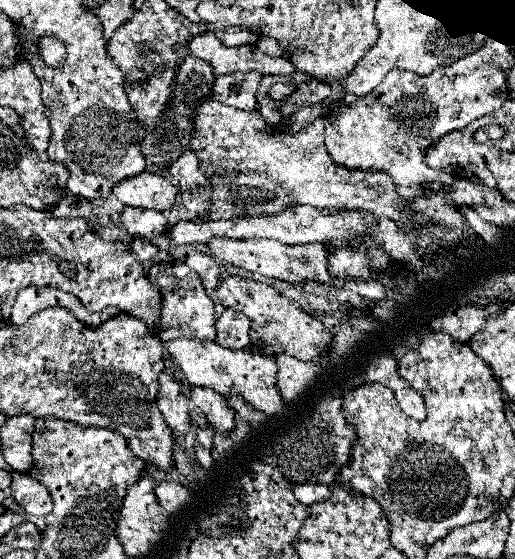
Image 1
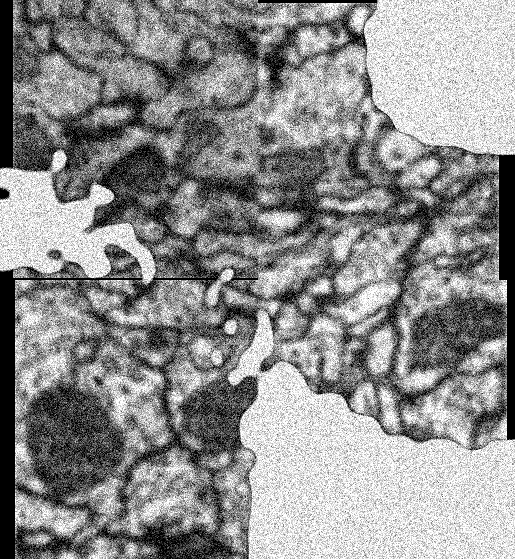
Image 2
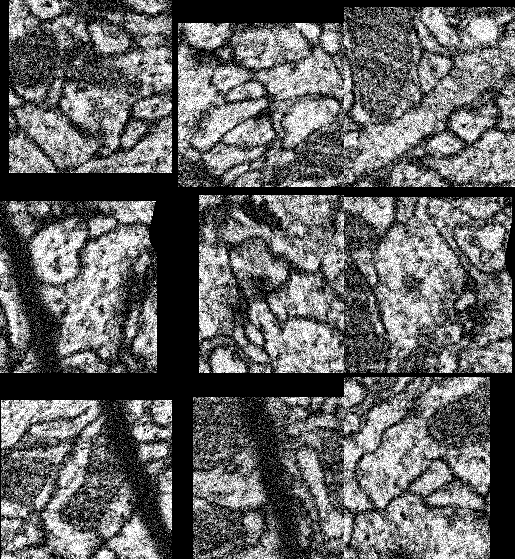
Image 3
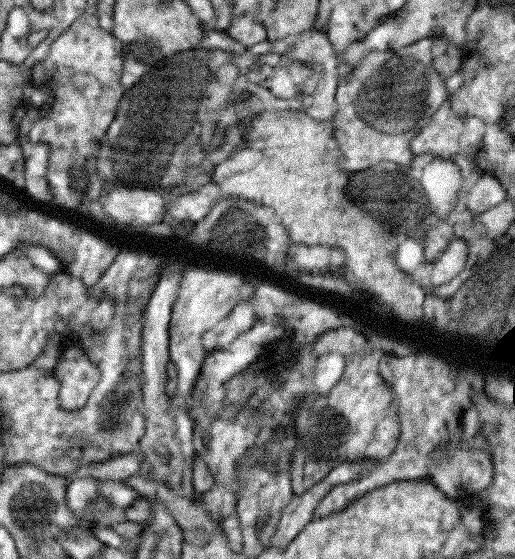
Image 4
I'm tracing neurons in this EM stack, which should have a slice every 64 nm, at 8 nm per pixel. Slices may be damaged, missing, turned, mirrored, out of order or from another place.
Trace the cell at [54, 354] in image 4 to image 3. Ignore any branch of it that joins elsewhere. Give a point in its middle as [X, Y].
[100, 226]

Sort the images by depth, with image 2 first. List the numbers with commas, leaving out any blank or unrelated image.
2, 1, 3, 4

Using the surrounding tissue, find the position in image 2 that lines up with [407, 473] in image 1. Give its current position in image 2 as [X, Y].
[93, 432]

